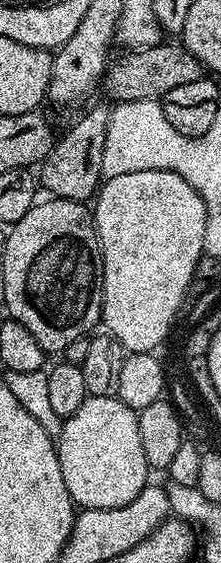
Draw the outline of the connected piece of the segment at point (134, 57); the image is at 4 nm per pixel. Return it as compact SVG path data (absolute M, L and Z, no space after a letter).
M160 42L152 48L128 51L120 60L112 59L101 81L102 91L107 91L115 102L141 102L142 100L162 101L169 90L185 86L189 82L204 79L205 69L182 43Z

